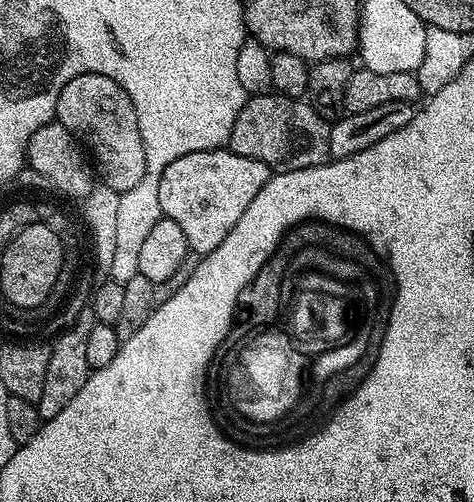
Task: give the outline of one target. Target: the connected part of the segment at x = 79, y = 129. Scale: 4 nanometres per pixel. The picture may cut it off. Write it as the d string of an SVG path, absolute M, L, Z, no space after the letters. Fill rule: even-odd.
M96 73L72 77L72 81L60 89L54 114L56 121L88 148L96 164L97 174L98 171L102 174L100 179L103 184L121 193L132 189L132 185L136 185L140 177L146 175L144 141L136 121L136 109L132 109L128 93L124 93L116 81Z

